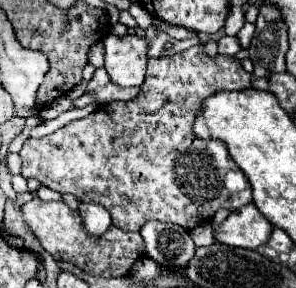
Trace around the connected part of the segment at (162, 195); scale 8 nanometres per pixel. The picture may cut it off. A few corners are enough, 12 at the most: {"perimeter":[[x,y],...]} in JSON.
{"perimeter":[[199,43],[151,57],[133,101],[19,151],[113,225],[193,229],[251,203],[201,101],[251,85]]}

